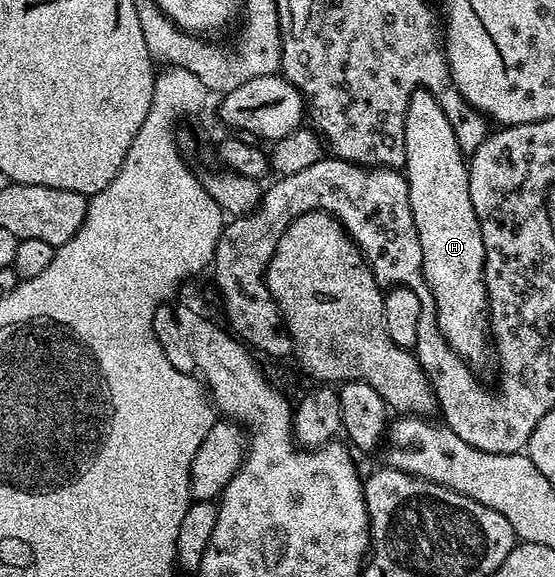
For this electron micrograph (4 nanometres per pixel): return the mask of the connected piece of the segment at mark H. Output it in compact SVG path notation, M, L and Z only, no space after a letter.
M425 89L413 92L409 108L405 112L405 160L403 161L409 188L409 204L413 212L413 224L417 224L417 236L421 240L423 275L435 301L435 315L439 331L445 340L468 364L483 362L489 358L489 303L487 285L483 279L485 244L481 240L481 228L471 199L471 171L463 149L457 144L453 124L441 108L441 104Z

